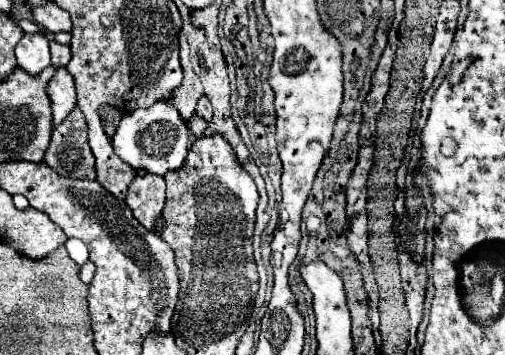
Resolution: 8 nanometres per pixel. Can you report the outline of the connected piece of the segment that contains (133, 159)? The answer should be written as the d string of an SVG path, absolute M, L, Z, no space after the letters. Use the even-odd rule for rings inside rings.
M158 100L150 110L134 110L122 116L116 128L116 134L112 136L112 146L114 146L114 152L132 168L164 176L168 170L176 170L182 166L186 152L188 152L188 136L190 136L188 126L180 118L178 110L170 106L168 102ZM144 134L150 134L150 142L144 142L142 146Z

